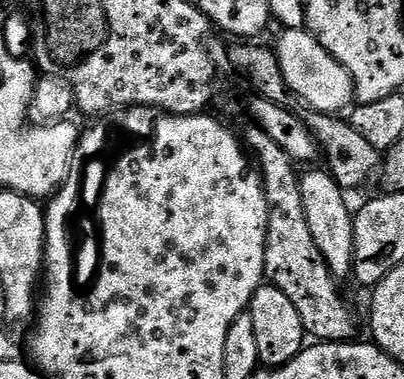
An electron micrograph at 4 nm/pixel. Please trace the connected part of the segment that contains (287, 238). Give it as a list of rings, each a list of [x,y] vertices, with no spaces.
[[[250,128],[243,134],[243,142],[248,153],[255,156],[269,201],[265,282],[279,288],[279,292],[283,292],[283,296],[287,296],[287,300],[295,304],[295,312],[299,312],[299,320],[303,320],[303,328],[310,339],[317,342],[354,341],[358,337],[357,318],[353,315],[352,308],[345,303],[344,296],[337,291],[338,279],[327,268],[323,252],[319,252],[311,236],[311,228],[307,228],[307,212],[303,212],[303,192],[299,192],[301,174],[298,167],[287,156],[287,152],[283,152],[283,148],[275,144],[275,140],[271,140],[259,129]]]

